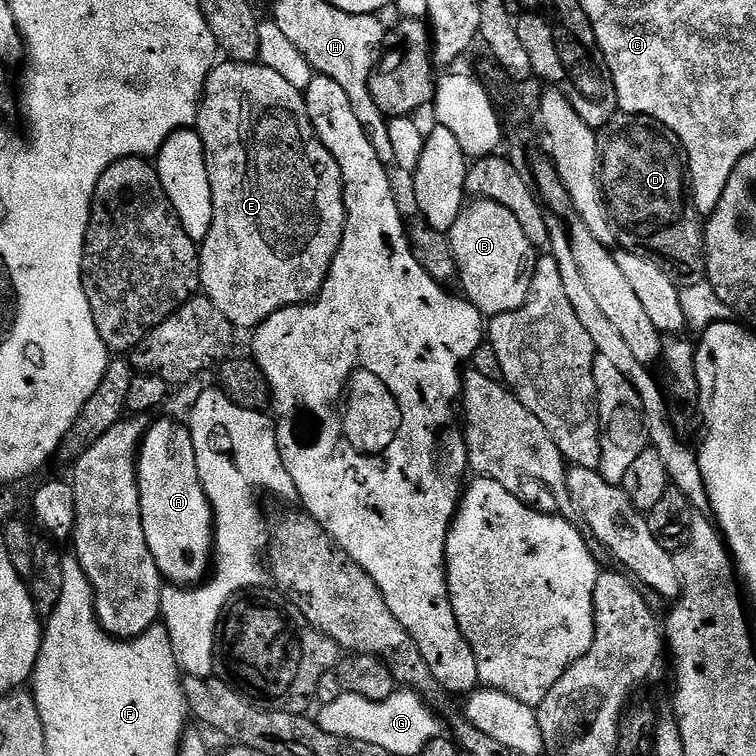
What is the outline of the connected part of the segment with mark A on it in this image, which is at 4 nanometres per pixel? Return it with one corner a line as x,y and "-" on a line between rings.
168,420
153,423
144,434
138,449
136,477
140,483
142,526
146,530
146,546
158,562
158,570
165,581
176,586
196,586
209,575
214,560
214,517
212,503
206,498
206,490
198,478
198,462
194,454
192,433
180,424

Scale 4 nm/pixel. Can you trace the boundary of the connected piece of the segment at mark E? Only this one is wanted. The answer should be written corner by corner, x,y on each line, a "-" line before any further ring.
220,62
213,67
208,81
204,84
204,95
200,101
200,112
196,115
195,132
202,138
204,157
206,158
206,174
210,174
210,190
214,198
214,222
210,226
210,234
199,245
200,249
200,286
203,295
207,296
222,314
231,322
233,329
248,328
255,330
259,324
266,322
270,314
279,308
292,308
296,304
306,304
316,299
324,289
330,266
340,249
344,237
346,210
344,209
344,179
338,162
326,150
326,146
318,138
316,128
308,113
301,89
290,86
282,74
270,70
259,62
254,64
237,64

